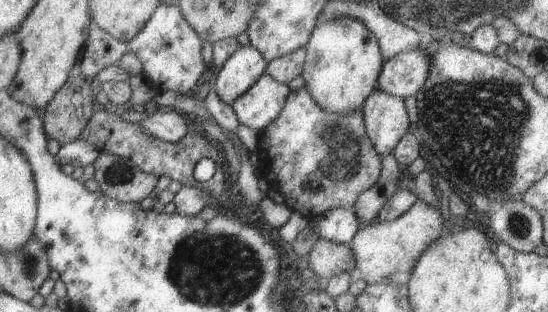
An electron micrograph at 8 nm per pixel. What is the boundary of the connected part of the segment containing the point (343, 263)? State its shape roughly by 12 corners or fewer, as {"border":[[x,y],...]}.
{"border":[[318,239],[308,253],[320,280],[350,273],[353,253],[345,244]]}

